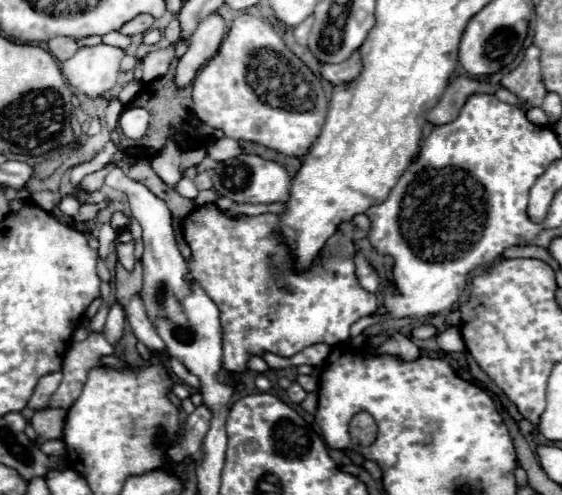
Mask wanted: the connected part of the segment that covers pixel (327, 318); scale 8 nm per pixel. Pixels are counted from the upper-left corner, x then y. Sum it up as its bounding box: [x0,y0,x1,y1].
[182,204,378,372]

